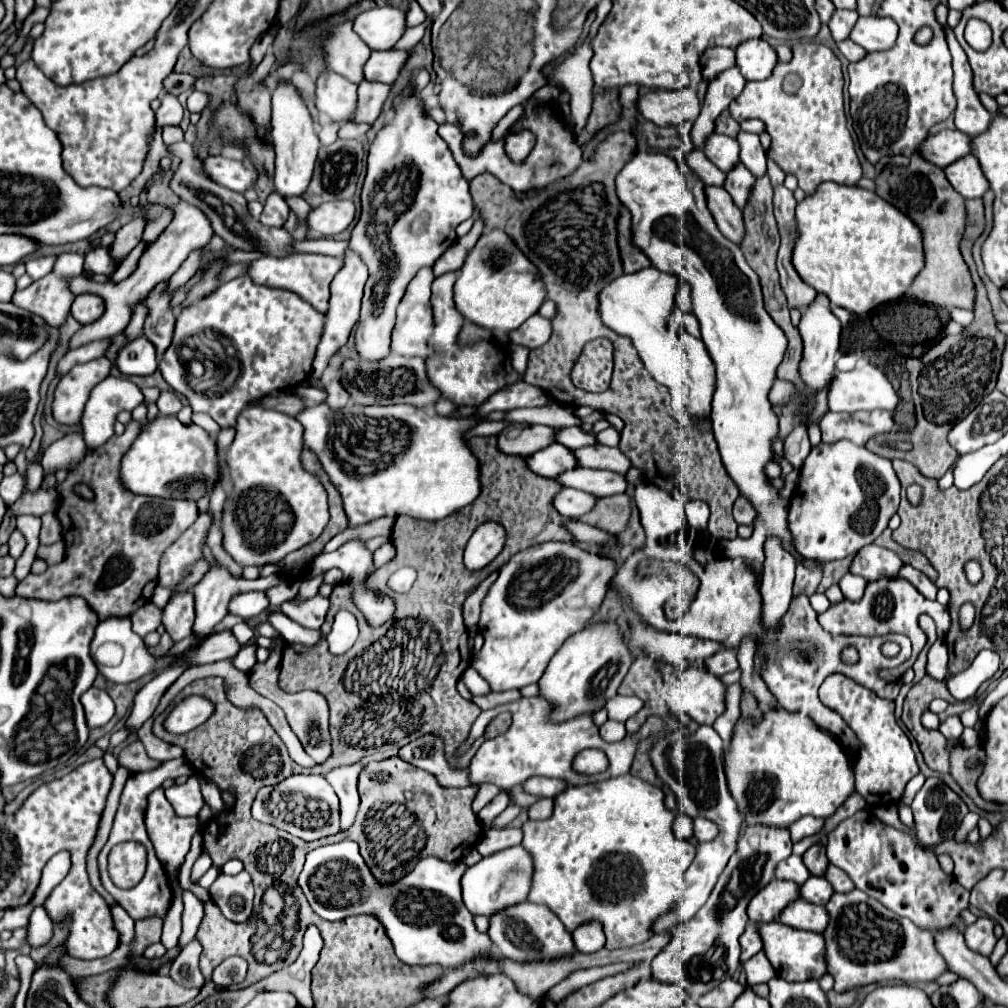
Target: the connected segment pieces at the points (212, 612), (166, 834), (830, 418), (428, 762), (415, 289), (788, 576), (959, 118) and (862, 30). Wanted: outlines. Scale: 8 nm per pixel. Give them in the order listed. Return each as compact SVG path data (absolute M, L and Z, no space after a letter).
M213 566L213 568L209 570L209 578L201 580L201 584L197 584L195 590L193 590L193 594L195 594L195 624L193 624L193 636L195 636L197 640L195 640L195 644L191 644L187 650L199 646L199 644L203 642L203 638L207 638L207 636L213 634L215 624L219 624L219 622L225 618L229 600L231 600L235 594L239 594L239 592L249 592L249 590L269 590L269 588L277 586L281 580L283 580L281 574L275 574L275 576L271 576L271 578L259 578L259 580L233 578L225 566Z
M159 786L157 790L153 790L153 792L149 794L147 810L145 810L145 826L147 826L149 838L151 838L153 846L155 846L157 858L161 860L161 864L163 864L163 868L165 868L169 880L171 880L171 886L175 886L175 884L177 884L177 872L179 872L179 868L181 868L181 864L183 864L183 860L185 860L185 856L187 856L187 852L189 852L189 848L191 848L191 838L193 838L193 834L197 832L197 828L195 828L195 826L197 826L197 818L193 818L193 820L179 818L179 816L173 812L169 800L165 798L163 788Z
M887 410L871 412L827 412L821 422L823 442L851 440L857 446L863 446L871 436L879 432L889 432L893 428L893 414Z
M421 736L421 738L409 742L407 746L403 746L399 754L403 760L409 760L411 764L433 774L437 778L439 786L465 787L469 784L467 770L461 772L461 770L449 768L447 760L443 756L443 744L435 736Z
M421 268L409 282L401 304L397 306L397 324L393 330L391 350L399 356L429 356L425 336L429 328L433 328L433 316L429 312L433 280L433 270Z
M769 536L765 540L765 568L761 580L763 596L763 624L775 628L777 620L787 612L791 602L791 588L795 578L797 560L793 554L785 552L781 538Z
M945 26L945 34L947 34L947 44L953 56L953 70L955 70L955 82L953 82L953 90L957 96L957 108L955 108L955 128L961 130L967 136L977 136L981 132L985 132L991 124L991 114L985 110L985 106L981 104L979 96L975 94L973 88L973 72L971 66L967 62L967 56L963 52L963 48L959 46L953 28Z
M867 16L859 18L853 26L849 40L865 48L867 52L877 52L891 48L897 40L897 24L893 18L879 18L879 16Z

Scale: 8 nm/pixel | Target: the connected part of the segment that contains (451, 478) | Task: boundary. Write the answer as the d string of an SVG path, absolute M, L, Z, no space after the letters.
M519 380L493 394L489 402L479 406L477 416L465 420L429 416L425 410L409 404L349 404L339 410L319 404L305 408L297 418L305 426L305 446L315 452L331 484L343 498L347 528L355 528L381 516L395 518L401 514L421 520L441 520L457 512L457 508L469 506L469 498L479 496L481 484L477 480L477 460L473 460L463 432L489 412L542 407L549 402L544 390Z

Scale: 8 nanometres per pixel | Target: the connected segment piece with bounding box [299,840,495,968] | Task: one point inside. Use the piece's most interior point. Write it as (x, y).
(423, 915)

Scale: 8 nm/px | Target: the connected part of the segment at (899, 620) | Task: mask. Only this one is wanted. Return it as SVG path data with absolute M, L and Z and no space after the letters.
M881 578L881 580L873 580L867 582L865 594L859 602L851 602L851 600L841 600L837 604L831 604L823 614L819 614L819 622L821 626L831 632L831 634L847 634L847 636L881 636L881 634L889 634L889 632L899 632L909 636L909 640L913 642L913 654L911 658L893 668L893 670L881 670L881 678L889 680L889 682L897 682L903 672L913 666L913 662L917 660L917 654L923 650L925 646L925 634L917 624L917 618L921 614L929 614L935 624L939 626L939 634L943 636L951 624L949 620L949 612L947 606L939 604L939 602L931 602L925 600L925 596L921 596L917 592L917 588L913 588L913 584L901 580L901 578Z

